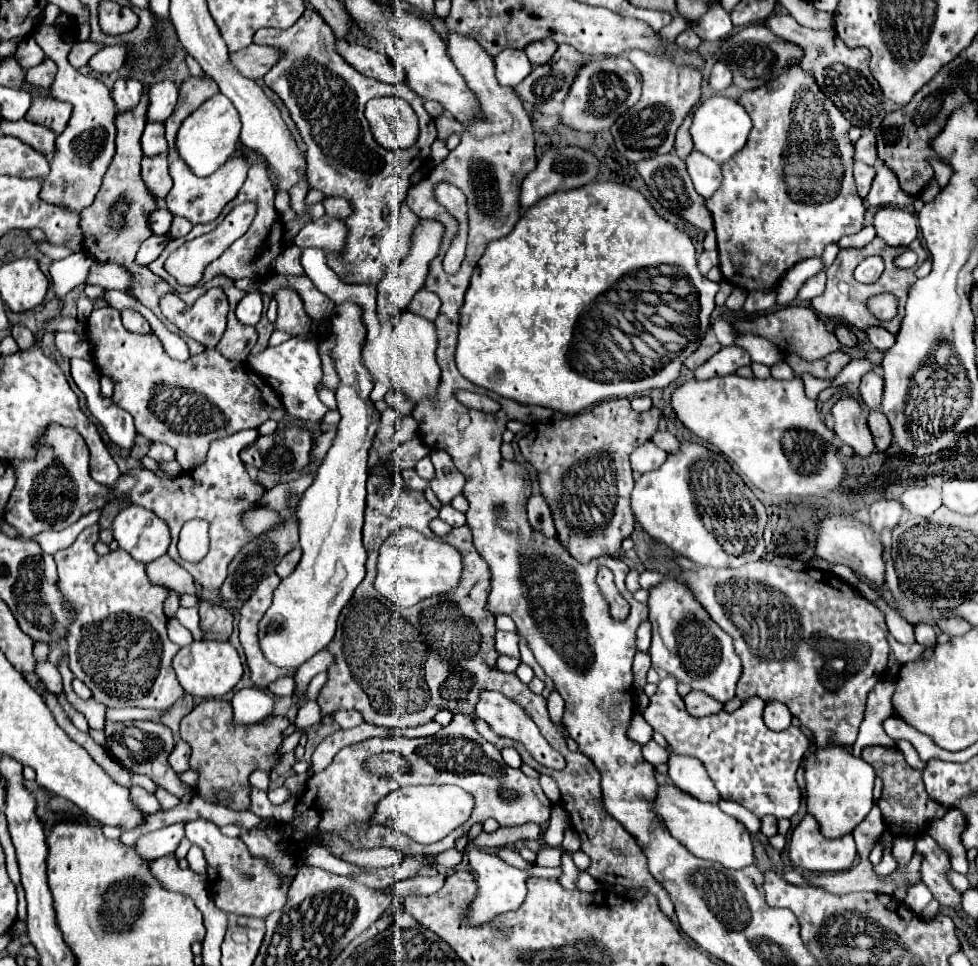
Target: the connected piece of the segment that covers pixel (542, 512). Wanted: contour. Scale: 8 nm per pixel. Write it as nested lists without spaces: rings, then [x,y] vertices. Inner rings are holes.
[[[540,494],[530,496],[528,506],[526,506],[526,512],[528,512],[528,522],[530,522],[530,526],[534,530],[542,532],[544,536],[554,536],[556,534],[554,524],[552,524],[550,508],[548,508],[548,504],[544,502],[544,498]]]

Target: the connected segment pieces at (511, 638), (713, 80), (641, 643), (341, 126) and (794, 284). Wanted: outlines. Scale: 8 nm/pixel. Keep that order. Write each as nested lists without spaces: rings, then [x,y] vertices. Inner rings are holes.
[[[496,632],[496,650],[498,654],[508,654],[508,656],[520,656],[518,654],[518,636],[512,632]]]
[[[722,62],[714,64],[712,74],[710,74],[710,88],[712,88],[714,92],[722,92],[722,90],[726,90],[730,84],[732,84],[732,72],[728,70],[728,66],[722,64]]]
[[[644,620],[638,628],[638,634],[636,634],[636,648],[646,652],[650,648],[650,622]]]
[[[306,10],[292,28],[259,29],[254,34],[254,42],[284,52],[264,76],[264,82],[284,100],[306,144],[308,186],[326,196],[346,198],[352,206],[352,214],[342,220],[348,230],[344,248],[326,254],[328,266],[344,284],[368,284],[376,286],[377,290],[386,266],[400,264],[410,250],[410,238],[404,252],[400,250],[398,254],[394,250],[388,234],[390,215],[398,212],[404,202],[411,186],[410,176],[430,158],[430,146],[436,140],[436,126],[424,110],[422,98],[406,84],[390,86],[368,78],[346,64],[346,60],[336,52],[334,32],[316,10]],[[374,96],[396,96],[414,108],[420,120],[420,138],[414,148],[386,150],[374,142],[364,118],[364,104]]]
[[[806,258],[806,260],[800,260],[798,264],[794,264],[778,282],[776,290],[778,290],[778,304],[780,306],[786,306],[790,302],[796,300],[796,294],[798,294],[798,288],[814,274],[818,274],[822,270],[822,260],[820,258]]]

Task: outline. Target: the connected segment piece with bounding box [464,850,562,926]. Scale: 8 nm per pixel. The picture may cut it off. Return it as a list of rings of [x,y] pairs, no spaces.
[[[472,850],[472,872],[476,874],[476,886],[478,892],[474,896],[474,900],[470,902],[466,914],[464,914],[464,922],[468,926],[482,926],[492,922],[496,916],[516,910],[520,908],[520,904],[524,902],[526,896],[526,888],[524,882],[528,876],[540,876],[540,878],[560,878],[562,876],[562,868],[542,868],[542,866],[532,866],[530,870],[518,870],[508,866],[504,860],[500,860],[496,854],[490,852],[482,852],[482,850]]]

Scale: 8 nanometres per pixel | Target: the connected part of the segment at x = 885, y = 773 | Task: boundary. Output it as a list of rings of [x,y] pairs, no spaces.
[[[866,746],[862,750],[862,758],[870,766],[874,766],[876,776],[882,778],[882,796],[876,804],[882,810],[888,832],[892,832],[894,836],[920,836],[920,832],[924,832],[930,820],[946,814],[946,810],[940,808],[940,804],[928,798],[922,782],[922,772],[910,768],[900,750],[886,748],[886,746]]]

